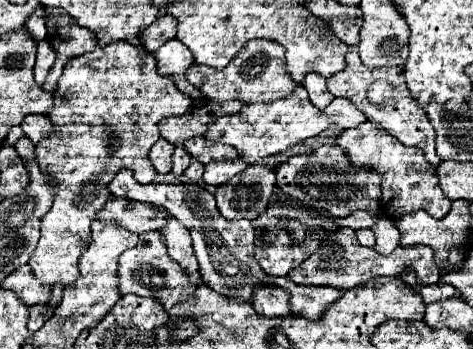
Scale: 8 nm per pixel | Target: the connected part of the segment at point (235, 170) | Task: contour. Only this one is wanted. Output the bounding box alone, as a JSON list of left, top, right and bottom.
[204,159,246,187]

